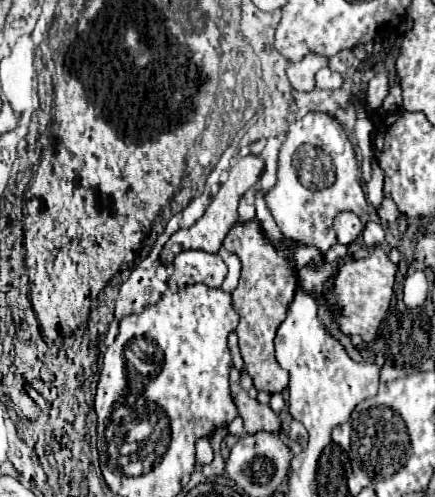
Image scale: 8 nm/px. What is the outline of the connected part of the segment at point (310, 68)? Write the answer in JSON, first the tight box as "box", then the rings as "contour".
{"box":[287,55,327,91],"contour":[[[307,55],[297,63],[291,63],[287,67],[289,83],[295,91],[313,91],[315,89],[315,73],[327,65],[327,57],[321,55]]]}

